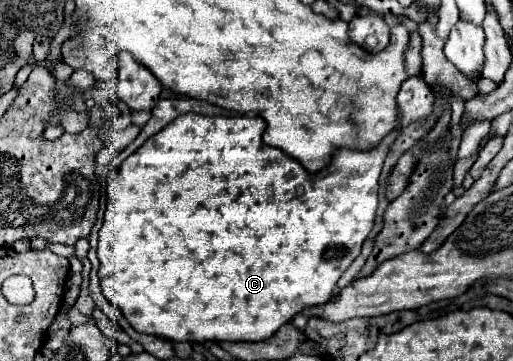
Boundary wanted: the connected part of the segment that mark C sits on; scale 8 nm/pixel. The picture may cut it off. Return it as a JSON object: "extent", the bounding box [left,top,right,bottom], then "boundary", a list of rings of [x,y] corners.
{"extent":[98,76,434,342],"boundary":[[[422,76],[408,78],[397,95],[397,108],[400,127],[389,133],[380,145],[370,152],[360,150],[342,150],[336,148],[332,152],[330,164],[320,172],[306,172],[298,160],[286,156],[278,148],[268,148],[262,142],[262,134],[266,128],[266,122],[258,116],[216,116],[208,118],[202,114],[186,114],[178,116],[174,124],[168,124],[158,134],[150,136],[134,154],[130,154],[118,168],[118,172],[107,178],[106,209],[104,222],[98,234],[98,258],[100,258],[100,286],[104,296],[126,316],[126,320],[144,334],[164,336],[174,342],[222,342],[222,340],[244,340],[244,342],[256,342],[266,340],[272,336],[282,324],[286,324],[292,316],[302,312],[302,308],[324,304],[332,298],[334,286],[340,280],[340,276],[348,270],[348,266],[356,260],[360,254],[362,242],[368,238],[376,208],[378,208],[378,176],[382,172],[382,164],[396,138],[402,133],[408,124],[422,122],[428,118],[434,110],[434,94],[432,88],[422,80]]]}

